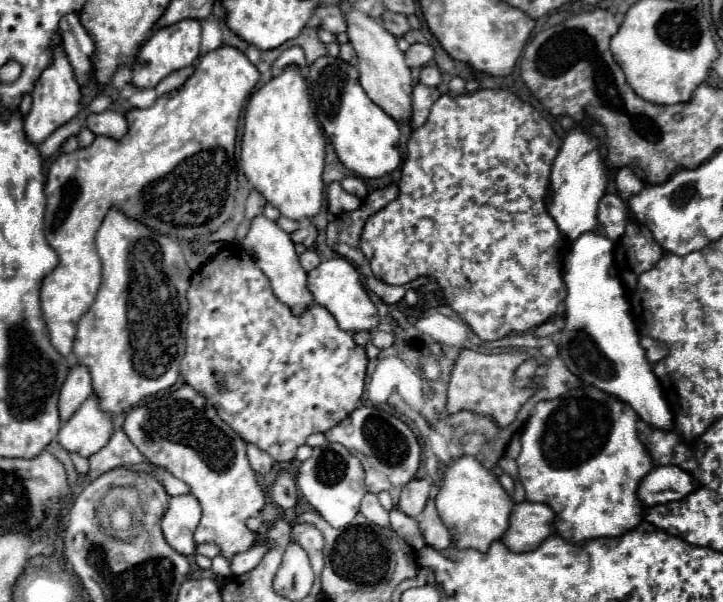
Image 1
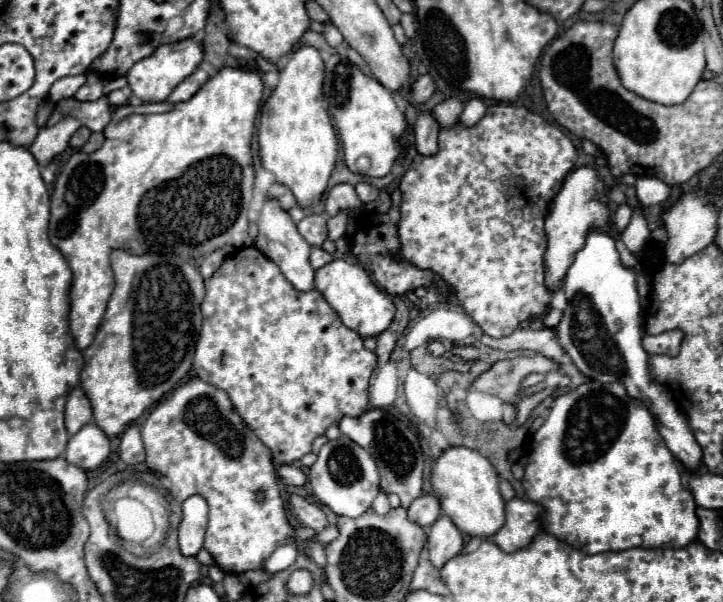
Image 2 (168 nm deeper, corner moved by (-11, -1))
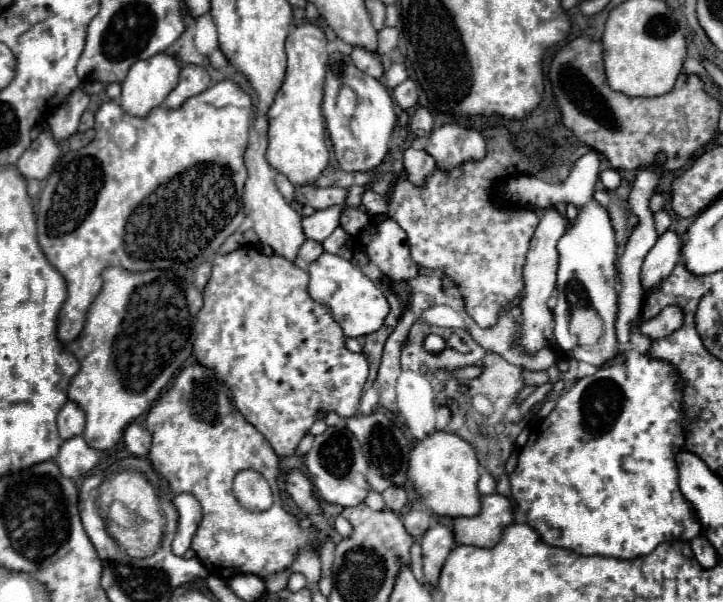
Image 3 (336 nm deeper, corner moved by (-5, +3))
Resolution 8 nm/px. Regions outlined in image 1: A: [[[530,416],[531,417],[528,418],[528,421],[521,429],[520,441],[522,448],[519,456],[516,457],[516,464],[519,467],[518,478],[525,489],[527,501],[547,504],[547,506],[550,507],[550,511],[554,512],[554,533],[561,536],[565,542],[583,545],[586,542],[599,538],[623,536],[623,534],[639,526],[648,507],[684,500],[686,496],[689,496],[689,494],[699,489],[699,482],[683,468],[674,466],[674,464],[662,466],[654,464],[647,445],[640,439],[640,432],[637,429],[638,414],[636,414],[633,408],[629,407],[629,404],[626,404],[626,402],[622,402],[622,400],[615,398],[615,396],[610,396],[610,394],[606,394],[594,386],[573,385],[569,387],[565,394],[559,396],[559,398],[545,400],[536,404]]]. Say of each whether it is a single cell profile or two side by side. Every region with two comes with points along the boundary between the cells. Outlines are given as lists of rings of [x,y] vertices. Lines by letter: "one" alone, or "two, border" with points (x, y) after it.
A: two, border (656, 465), (640, 481), (637, 489), (638, 498), (648, 506)

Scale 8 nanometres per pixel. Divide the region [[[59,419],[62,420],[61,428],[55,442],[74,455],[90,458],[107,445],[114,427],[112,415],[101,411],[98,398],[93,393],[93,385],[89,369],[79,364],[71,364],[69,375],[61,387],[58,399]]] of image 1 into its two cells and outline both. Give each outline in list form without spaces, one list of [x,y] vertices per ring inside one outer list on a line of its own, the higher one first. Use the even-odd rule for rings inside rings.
[[[71,364],[58,399],[59,419],[62,423],[68,421],[92,395],[93,385],[89,369],[79,364]]]
[[[95,393],[62,423],[55,442],[74,455],[90,458],[107,445],[114,427],[112,415],[101,411]]]

